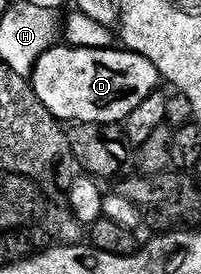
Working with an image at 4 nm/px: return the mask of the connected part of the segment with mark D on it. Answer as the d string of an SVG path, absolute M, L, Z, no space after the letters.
M54 45L36 61L29 85L41 105L57 121L122 124L154 91L160 90L159 71L144 55L126 49L85 49Z

